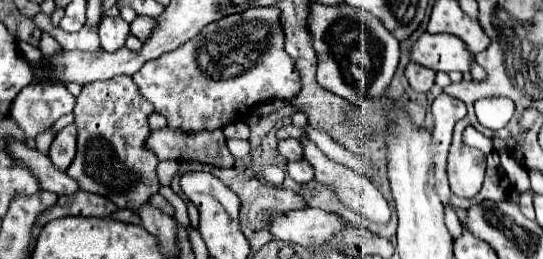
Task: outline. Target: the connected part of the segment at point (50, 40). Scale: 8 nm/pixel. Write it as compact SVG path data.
M42 33L42 39L40 39L40 43L38 43L38 49L40 49L42 57L50 57L50 55L54 55L56 51L60 51L60 45L58 45L58 41L56 41L52 35Z

